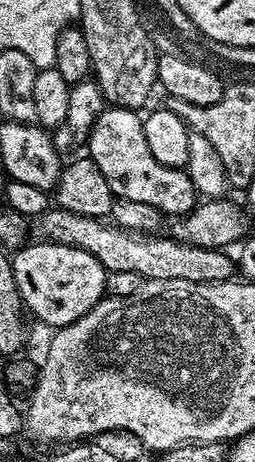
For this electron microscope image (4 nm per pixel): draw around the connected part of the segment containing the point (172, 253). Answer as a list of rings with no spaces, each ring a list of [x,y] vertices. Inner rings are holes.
[[[50,209],[36,216],[35,231],[42,240],[83,249],[105,266],[106,272],[137,273],[142,280],[195,281],[196,283],[227,283],[234,278],[235,263],[224,250],[216,247],[192,247],[168,234],[130,233],[116,225],[98,221],[73,211]],[[109,226],[109,227],[108,227]],[[234,271],[234,275],[233,275]]]

